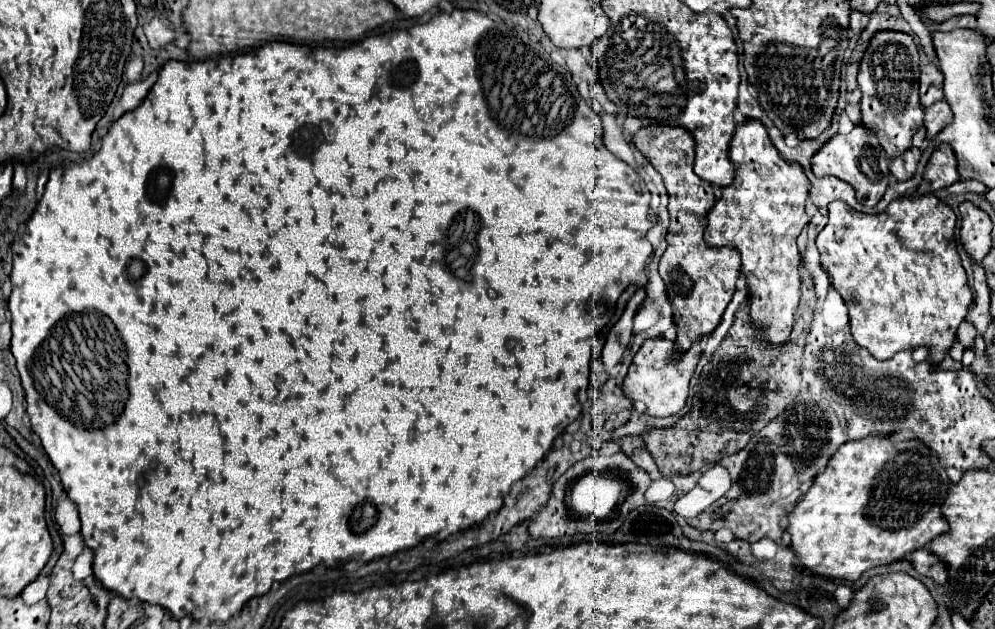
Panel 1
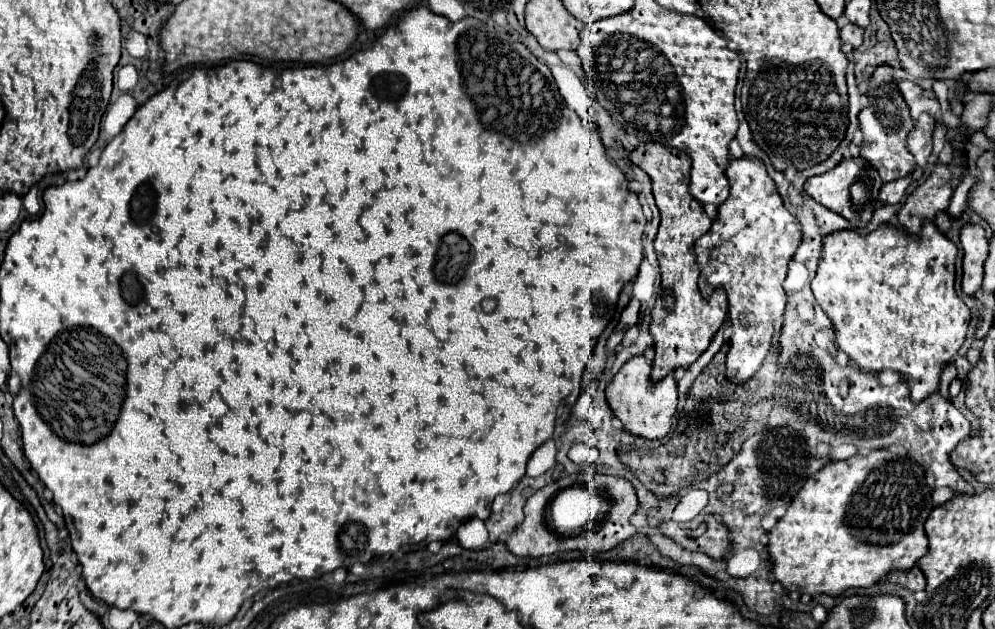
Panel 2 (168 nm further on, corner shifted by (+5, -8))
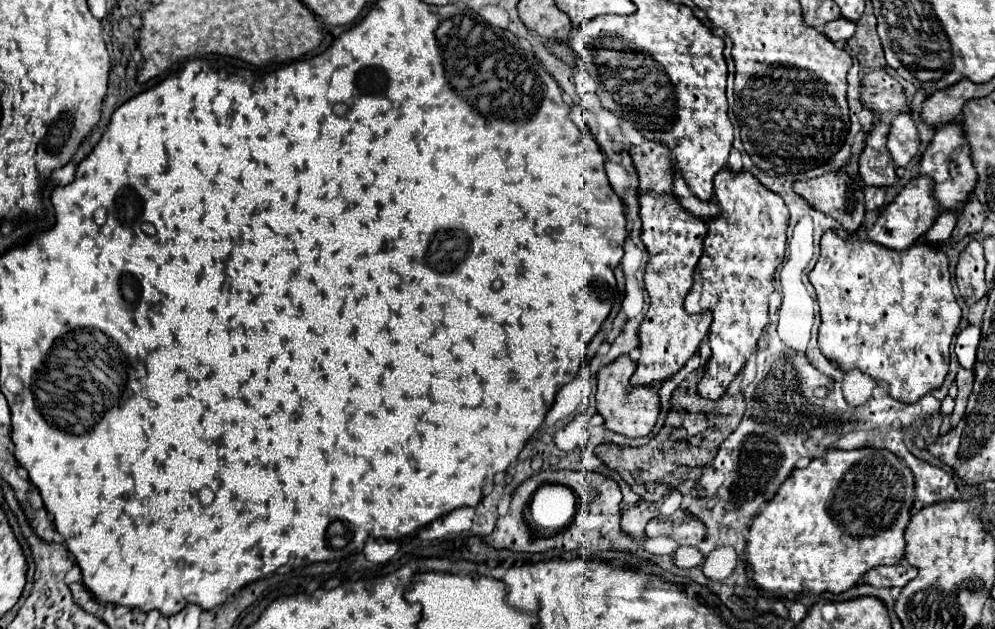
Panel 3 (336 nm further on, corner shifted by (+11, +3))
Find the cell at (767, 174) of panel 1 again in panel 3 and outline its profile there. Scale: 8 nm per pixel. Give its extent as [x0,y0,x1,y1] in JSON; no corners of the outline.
[686,167,788,399]

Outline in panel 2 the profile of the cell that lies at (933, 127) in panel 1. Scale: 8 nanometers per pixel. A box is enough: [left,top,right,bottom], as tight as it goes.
[906,114,934,168]

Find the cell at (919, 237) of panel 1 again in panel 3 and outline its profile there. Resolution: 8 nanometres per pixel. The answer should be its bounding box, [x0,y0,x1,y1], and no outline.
[808,231,962,403]

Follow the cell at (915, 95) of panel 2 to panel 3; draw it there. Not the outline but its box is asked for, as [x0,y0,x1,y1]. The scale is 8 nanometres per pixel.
[860,71,908,117]

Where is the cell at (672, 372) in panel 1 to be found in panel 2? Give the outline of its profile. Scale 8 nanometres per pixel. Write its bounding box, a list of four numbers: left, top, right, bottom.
[606,356,678,440]

